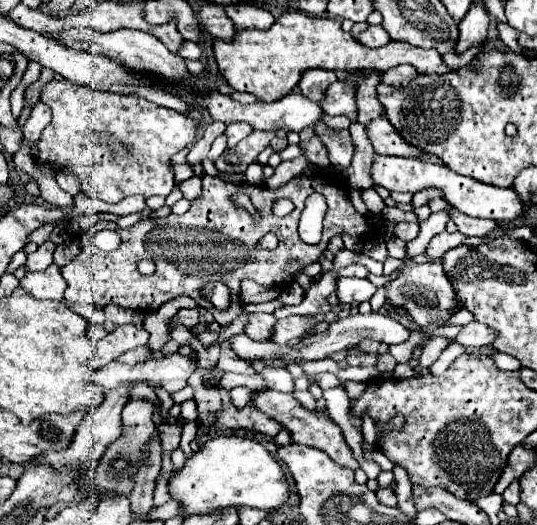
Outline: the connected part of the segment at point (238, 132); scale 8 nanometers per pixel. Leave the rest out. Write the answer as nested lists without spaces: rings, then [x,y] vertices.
[[[230,123],[230,125],[226,125],[226,131],[224,131],[224,135],[228,137],[228,149],[232,147],[232,145],[236,145],[238,141],[242,141],[244,137],[248,137],[248,133],[252,133],[252,127],[250,125],[244,125],[244,123]]]

